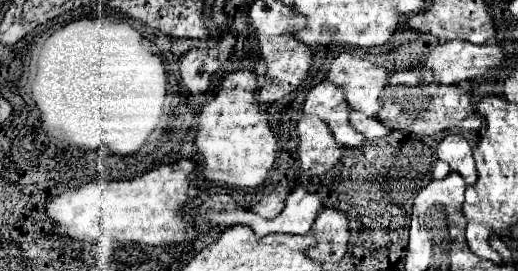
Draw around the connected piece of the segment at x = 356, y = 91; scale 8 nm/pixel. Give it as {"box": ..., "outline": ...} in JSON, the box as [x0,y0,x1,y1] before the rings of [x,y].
{"box":[328,53,390,117],"outline":[[[338,53],[328,71],[328,81],[342,87],[350,107],[370,117],[376,117],[382,107],[380,93],[388,85],[388,77],[390,71],[386,67],[350,53]]]}

